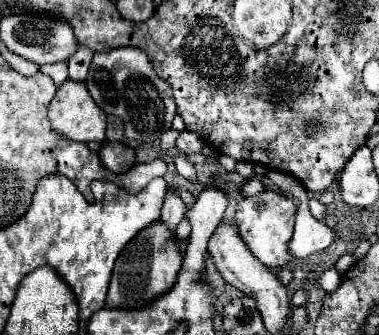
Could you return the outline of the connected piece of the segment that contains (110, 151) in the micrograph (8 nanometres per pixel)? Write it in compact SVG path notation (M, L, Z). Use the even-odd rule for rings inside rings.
M103 142L99 150L99 158L103 166L115 174L127 172L135 164L135 152L123 142Z

